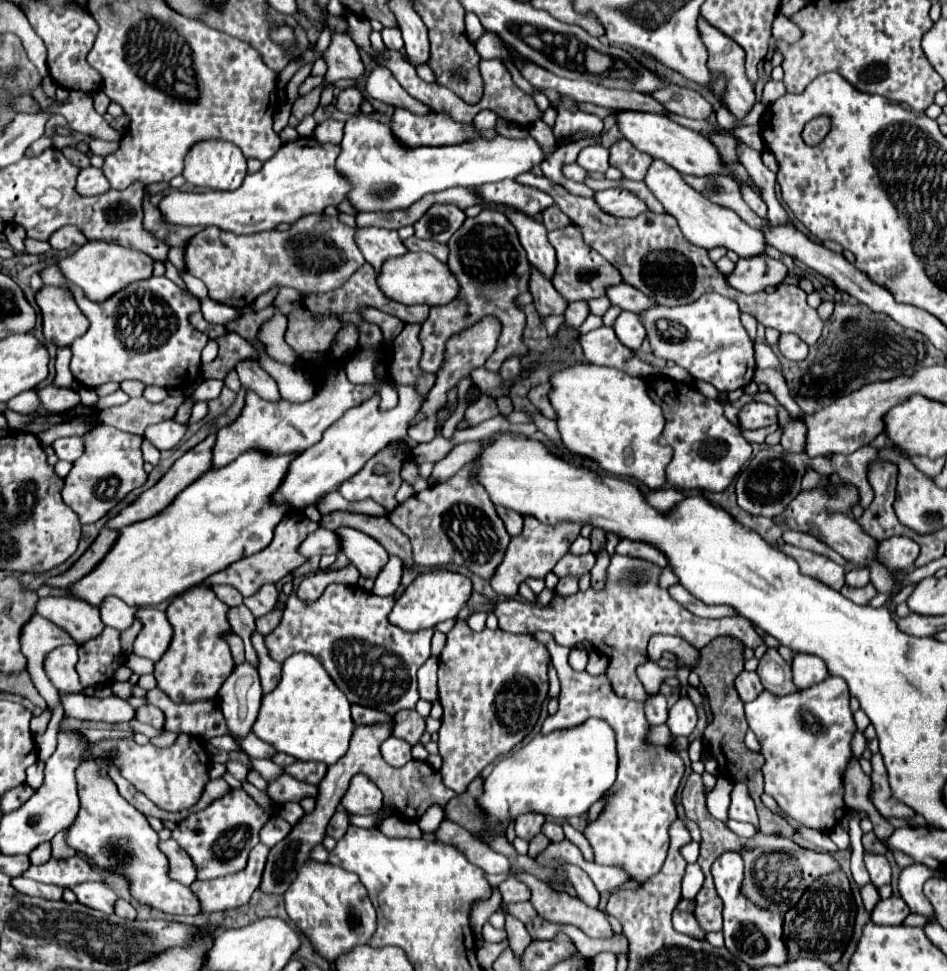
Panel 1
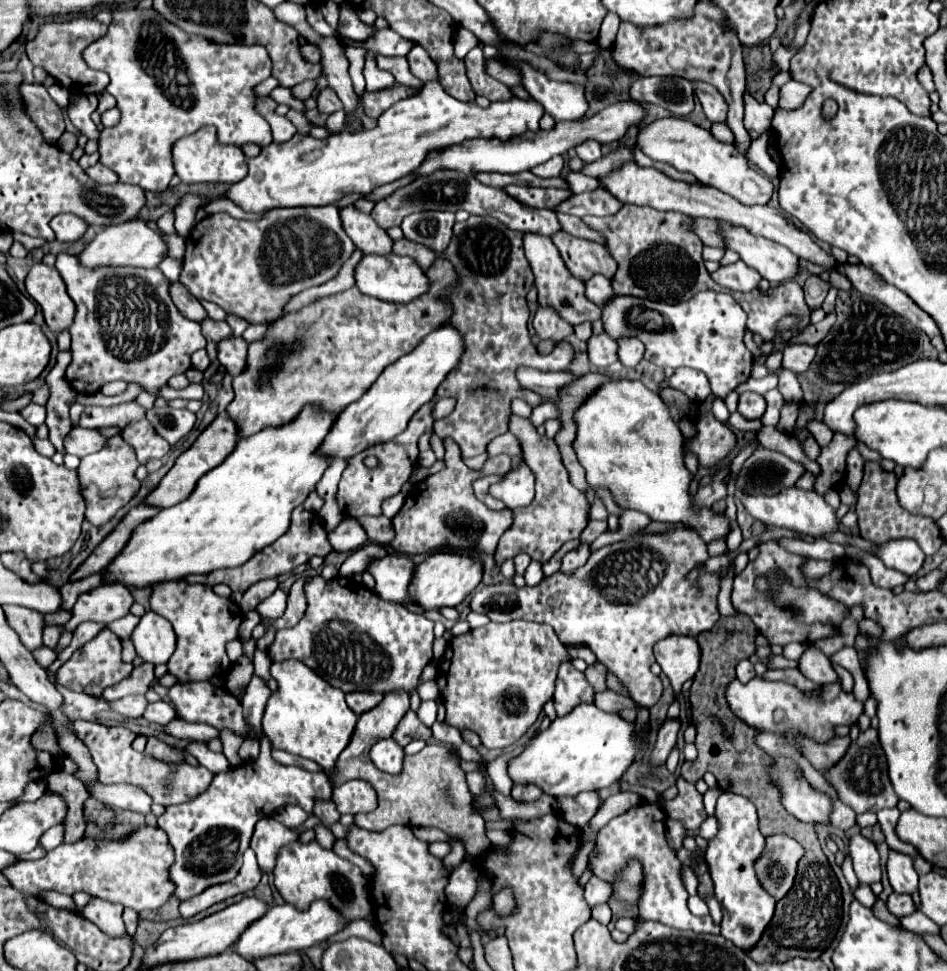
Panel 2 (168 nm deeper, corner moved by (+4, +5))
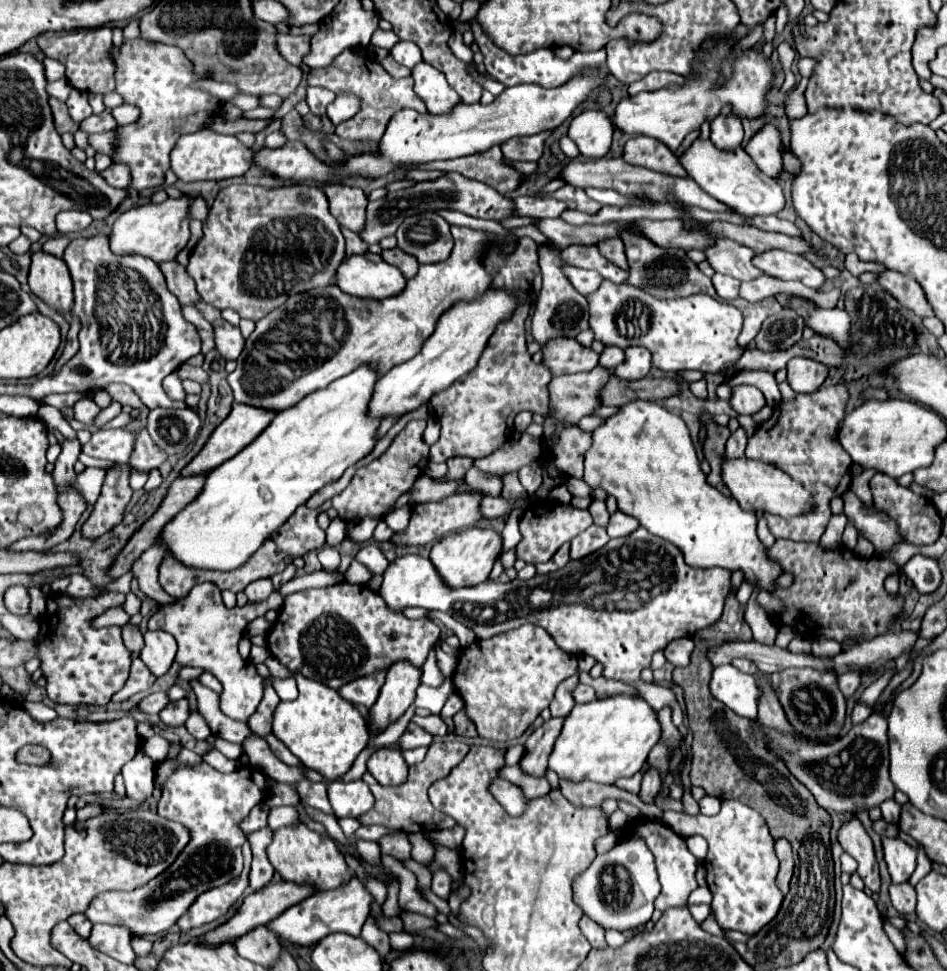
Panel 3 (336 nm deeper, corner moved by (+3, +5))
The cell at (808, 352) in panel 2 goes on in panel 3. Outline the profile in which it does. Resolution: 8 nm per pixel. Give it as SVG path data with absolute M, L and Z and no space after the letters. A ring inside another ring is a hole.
M794 358L786 366L788 370L788 384L798 392L816 392L824 378L828 376L828 368L824 364L818 364L816 360L804 360L804 358Z

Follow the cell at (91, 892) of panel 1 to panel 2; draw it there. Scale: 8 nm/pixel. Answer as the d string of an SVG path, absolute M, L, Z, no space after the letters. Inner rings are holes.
M93 898L89 906L85 906L83 916L93 922L101 932L105 932L109 938L125 938L127 930L123 924L123 908L119 904L109 904L101 898Z

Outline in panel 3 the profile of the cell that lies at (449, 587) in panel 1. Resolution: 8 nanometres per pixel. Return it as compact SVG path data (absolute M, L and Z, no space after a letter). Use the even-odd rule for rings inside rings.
M468 528L466 532L452 534L436 542L430 550L430 562L434 564L438 576L448 584L448 588L470 588L488 580L494 560L500 554L500 534L494 530Z

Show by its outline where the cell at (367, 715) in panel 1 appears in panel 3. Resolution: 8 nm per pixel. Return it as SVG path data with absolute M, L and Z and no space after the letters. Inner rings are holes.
M374 672L370 676L358 678L346 686L342 686L338 692L344 700L370 708L378 700L380 688L384 684L384 676L386 676L386 672Z

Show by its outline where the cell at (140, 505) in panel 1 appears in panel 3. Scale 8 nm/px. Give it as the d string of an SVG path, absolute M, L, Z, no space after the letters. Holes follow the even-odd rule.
M232 404L232 412L228 414L228 418L210 434L210 438L206 440L206 444L202 446L202 450L192 458L192 462L180 472L180 478L190 478L194 474L204 474L210 472L214 468L218 468L220 464L224 464L226 460L230 460L232 456L236 456L244 446L248 446L274 418L274 412L266 412L262 408L252 408L246 404Z

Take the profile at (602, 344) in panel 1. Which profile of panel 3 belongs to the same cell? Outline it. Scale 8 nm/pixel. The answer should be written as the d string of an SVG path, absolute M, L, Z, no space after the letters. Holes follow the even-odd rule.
M604 346L602 354L600 354L600 366L604 368L616 368L620 362L624 360L624 350L622 348L614 348L614 346Z

